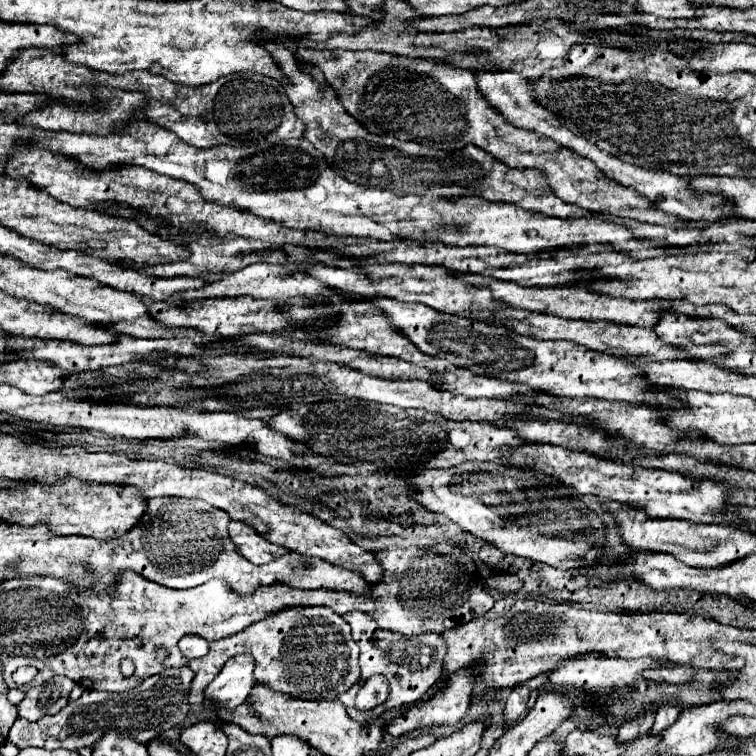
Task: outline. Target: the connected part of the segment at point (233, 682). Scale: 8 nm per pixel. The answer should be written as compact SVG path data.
M238 654L230 658L220 670L220 674L206 688L204 696L218 706L234 710L238 704L242 704L242 700L248 698L254 686L252 670L254 670L254 658L250 654Z

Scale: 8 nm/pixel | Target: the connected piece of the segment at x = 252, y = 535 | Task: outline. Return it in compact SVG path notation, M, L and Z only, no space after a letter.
M230 522L230 536L242 556L254 564L267 564L290 551L268 542L245 522Z

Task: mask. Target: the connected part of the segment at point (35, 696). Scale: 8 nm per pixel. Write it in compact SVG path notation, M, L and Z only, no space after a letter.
M56 676L44 684L30 688L24 700L18 704L18 714L28 722L36 722L42 716L58 714L68 704L68 694L76 684L70 678Z

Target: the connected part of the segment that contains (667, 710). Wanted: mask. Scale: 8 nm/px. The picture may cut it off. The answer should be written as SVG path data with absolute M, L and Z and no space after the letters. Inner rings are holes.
M662 704L660 708L658 708L658 714L656 714L656 722L654 722L654 726L652 726L652 732L654 734L660 734L662 730L666 730L668 726L672 726L674 724L674 720L676 720L676 716L680 714L680 710L682 710L682 706L680 704Z

